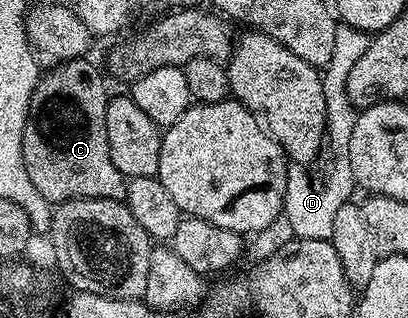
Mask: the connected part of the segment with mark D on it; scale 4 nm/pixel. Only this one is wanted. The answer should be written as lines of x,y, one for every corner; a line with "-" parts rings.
338,26
335,37
335,53
331,53
331,61
323,69
321,84
325,94
325,137
323,158
320,160
321,176
312,179
306,168
301,165
290,166
287,173
287,189
285,190
285,205
283,208
284,222
289,222
292,234
298,239
332,240
335,229
335,213
344,203
354,198
355,184
351,173
349,146
351,132
355,129
355,121
359,114
353,106
347,93
347,77
351,77
351,69
363,53
367,53
371,35
368,31
360,31
354,27

